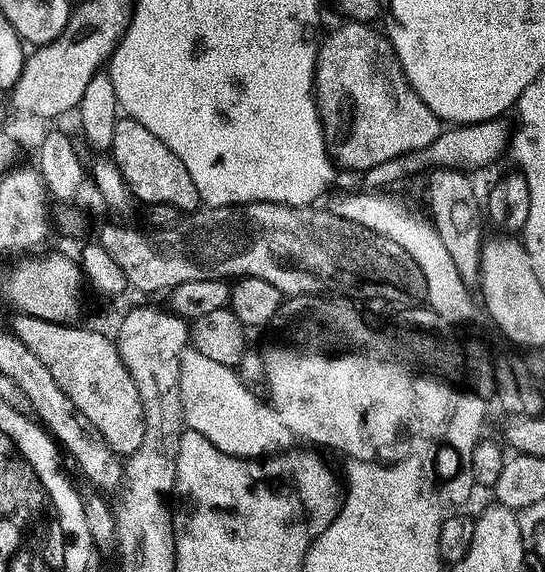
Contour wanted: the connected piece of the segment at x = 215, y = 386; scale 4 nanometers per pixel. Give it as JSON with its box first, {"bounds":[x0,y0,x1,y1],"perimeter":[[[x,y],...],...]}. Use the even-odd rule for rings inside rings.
{"bounds":[181,350,295,460],"perimeter":[[[192,350],[181,358],[181,397],[186,425],[203,434],[223,454],[240,460],[261,460],[284,454],[294,447],[295,438],[272,403],[251,394],[234,369],[210,362]]]}

